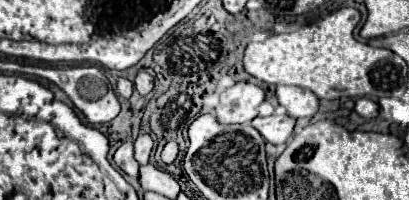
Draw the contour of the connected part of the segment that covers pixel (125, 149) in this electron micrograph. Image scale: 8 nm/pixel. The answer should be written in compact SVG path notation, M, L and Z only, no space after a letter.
M132 140L124 142L116 152L114 152L114 164L124 170L128 176L138 178L138 162L134 160L134 148L132 148Z

